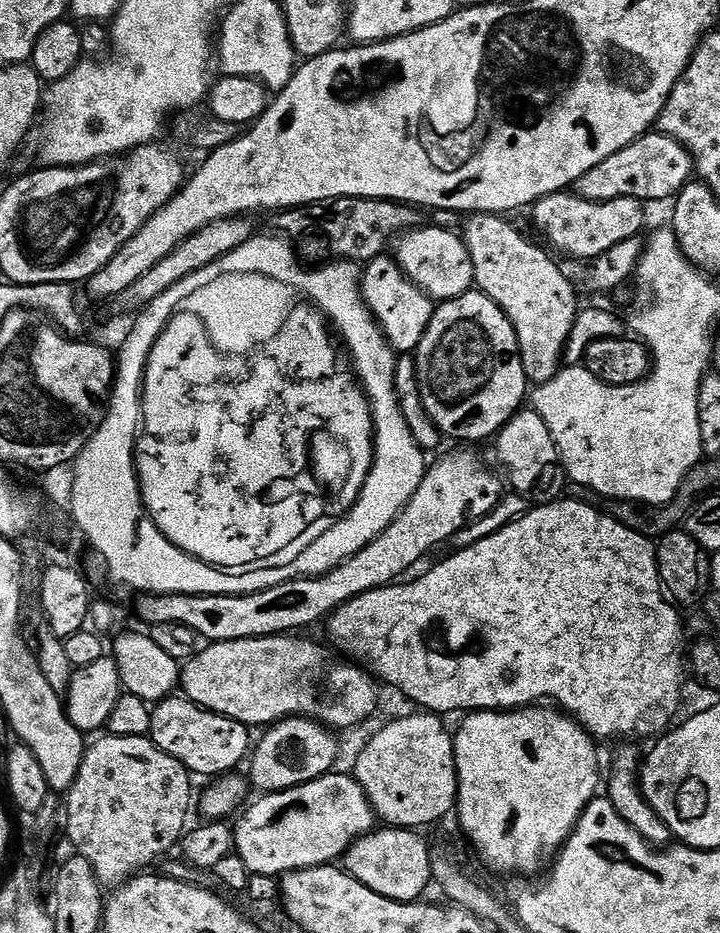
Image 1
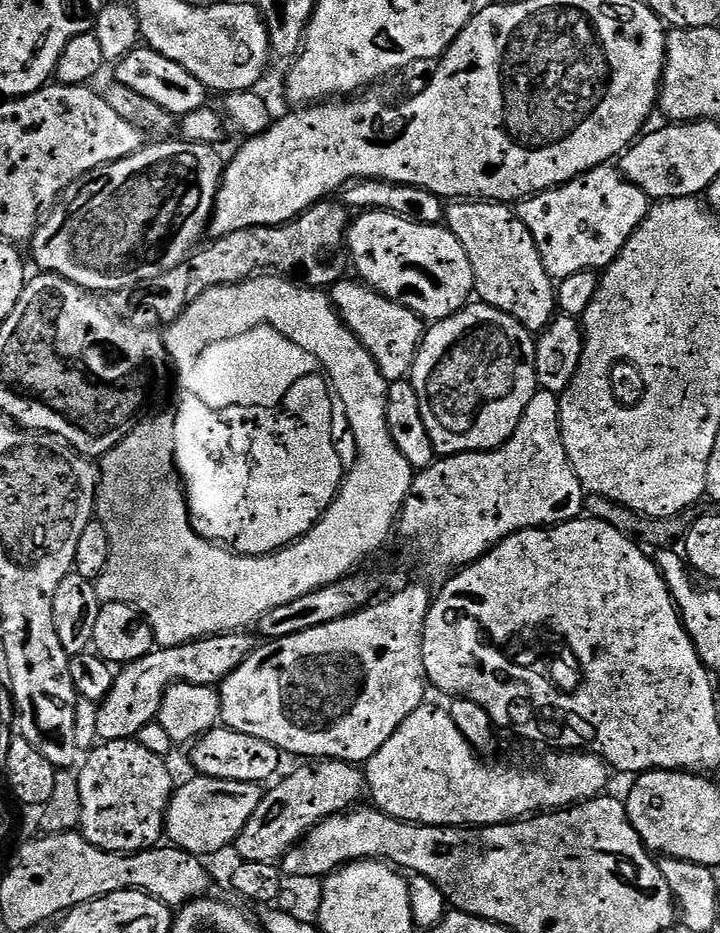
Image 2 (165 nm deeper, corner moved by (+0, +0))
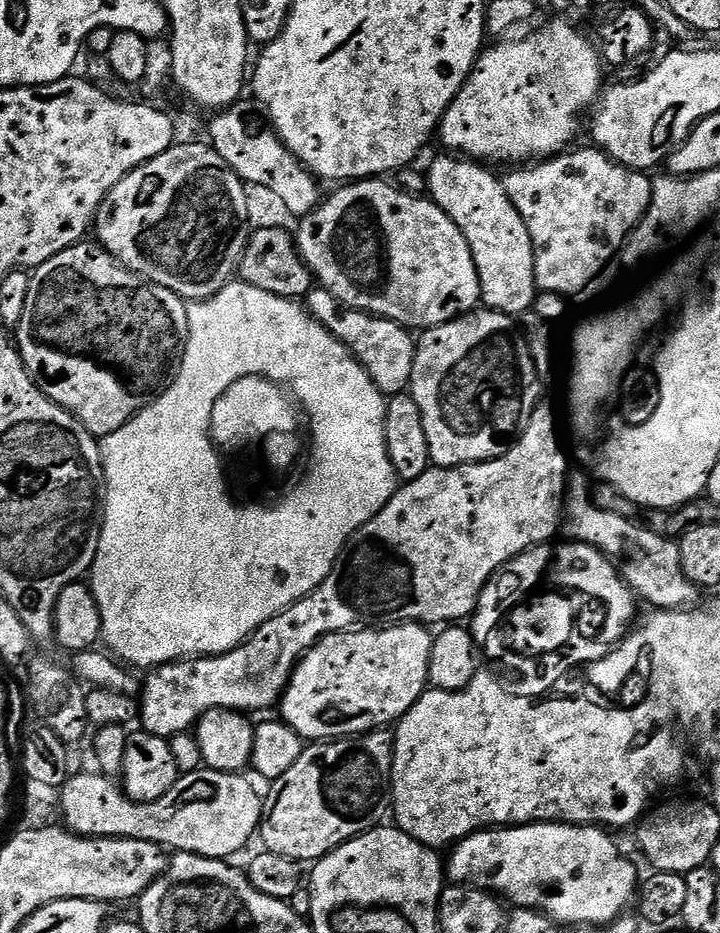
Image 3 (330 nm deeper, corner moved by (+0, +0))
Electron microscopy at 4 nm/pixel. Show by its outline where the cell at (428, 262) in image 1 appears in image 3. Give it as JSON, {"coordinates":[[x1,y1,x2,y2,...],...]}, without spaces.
{"coordinates":[[369,178,345,183,332,197,325,199,315,211,309,212,307,216,295,225,294,239,296,249,300,252,300,257,304,259,313,277,318,281,319,287,325,288,335,300,340,301,346,308,357,308,360,312,370,312,374,316,384,316,387,320,394,321,395,324,403,324,409,330,427,330,436,328,440,324,445,324,458,316,463,316,475,309,481,303,480,299,480,279,478,270,474,266,474,258,462,230,454,226,454,222,443,210,431,200,420,194,405,192,403,188,395,183,387,184,384,178]]}

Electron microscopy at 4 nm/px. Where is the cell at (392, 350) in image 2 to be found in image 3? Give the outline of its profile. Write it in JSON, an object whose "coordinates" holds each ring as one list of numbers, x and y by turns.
{"coordinates":[[317,287,306,297,308,313,330,334,337,336,348,351,356,358,356,363,367,372,376,383,376,388,385,397,398,396,409,391,416,357,416,340,413,333,403,324,395,324,384,316,374,316,370,312,360,312,357,308,342,307,325,288]]}

